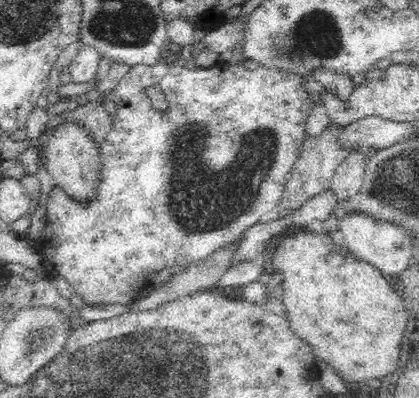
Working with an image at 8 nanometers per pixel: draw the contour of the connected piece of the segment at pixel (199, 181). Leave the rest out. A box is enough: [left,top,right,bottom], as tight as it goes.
[42,61,315,306]

